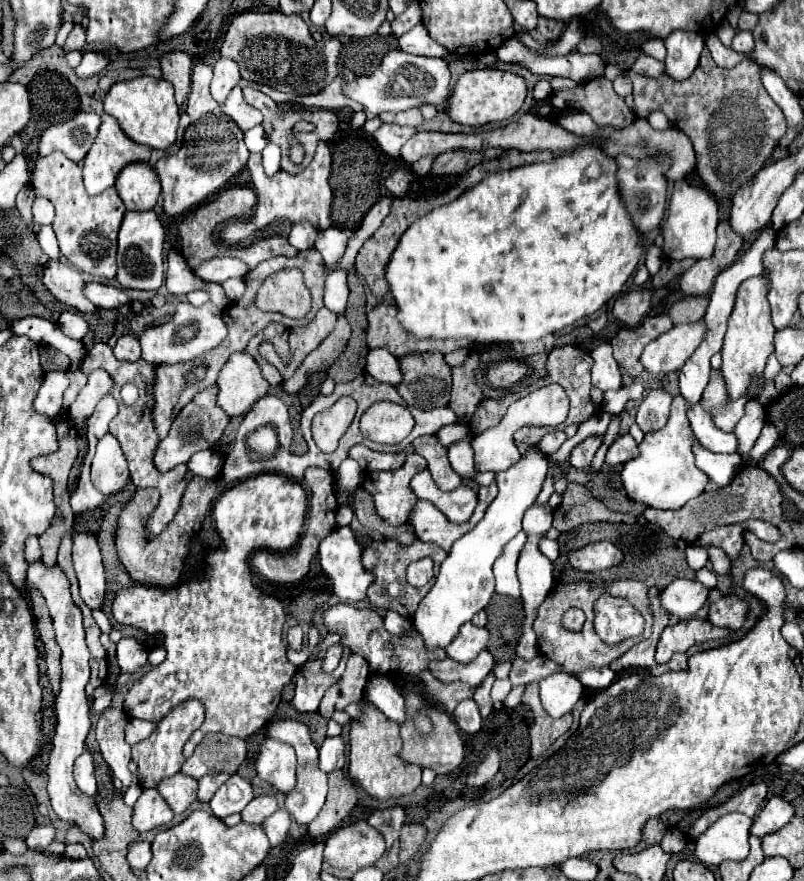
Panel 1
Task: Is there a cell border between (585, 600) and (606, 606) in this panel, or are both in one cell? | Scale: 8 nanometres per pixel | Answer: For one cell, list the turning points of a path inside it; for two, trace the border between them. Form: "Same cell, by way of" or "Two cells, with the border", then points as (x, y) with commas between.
Two cells, with the border (631, 604), (622, 597), (605, 595), (598, 598), (594, 608), (595, 631), (607, 645), (617, 645), (617, 643), (629, 639)

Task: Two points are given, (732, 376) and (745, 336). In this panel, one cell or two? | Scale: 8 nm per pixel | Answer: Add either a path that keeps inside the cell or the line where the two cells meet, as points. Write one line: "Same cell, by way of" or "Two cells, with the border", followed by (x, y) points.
Same cell, by way of (739, 356)

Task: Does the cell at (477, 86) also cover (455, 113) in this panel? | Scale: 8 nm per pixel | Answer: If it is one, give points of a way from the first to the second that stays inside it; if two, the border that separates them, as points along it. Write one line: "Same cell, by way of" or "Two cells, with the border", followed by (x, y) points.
Same cell, by way of (469, 100)

